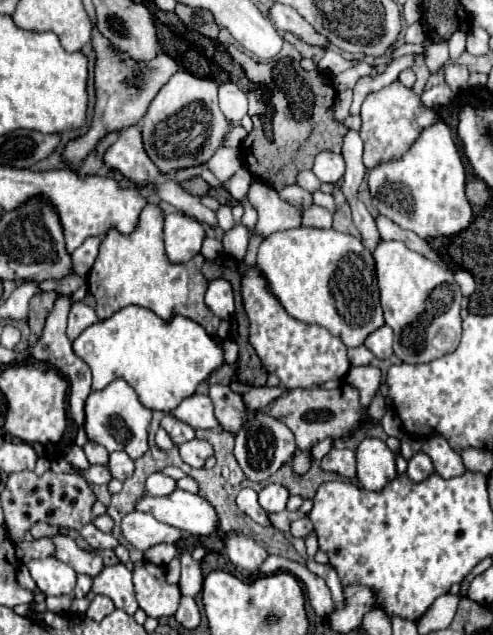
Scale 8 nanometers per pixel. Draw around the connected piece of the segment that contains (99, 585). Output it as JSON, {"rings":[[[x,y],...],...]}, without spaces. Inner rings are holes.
{"rings":[[[124,564],[104,566],[102,572],[94,578],[92,592],[108,596],[116,608],[128,614],[134,614],[138,610],[138,602],[134,598],[134,586],[132,586],[132,572]]]}

